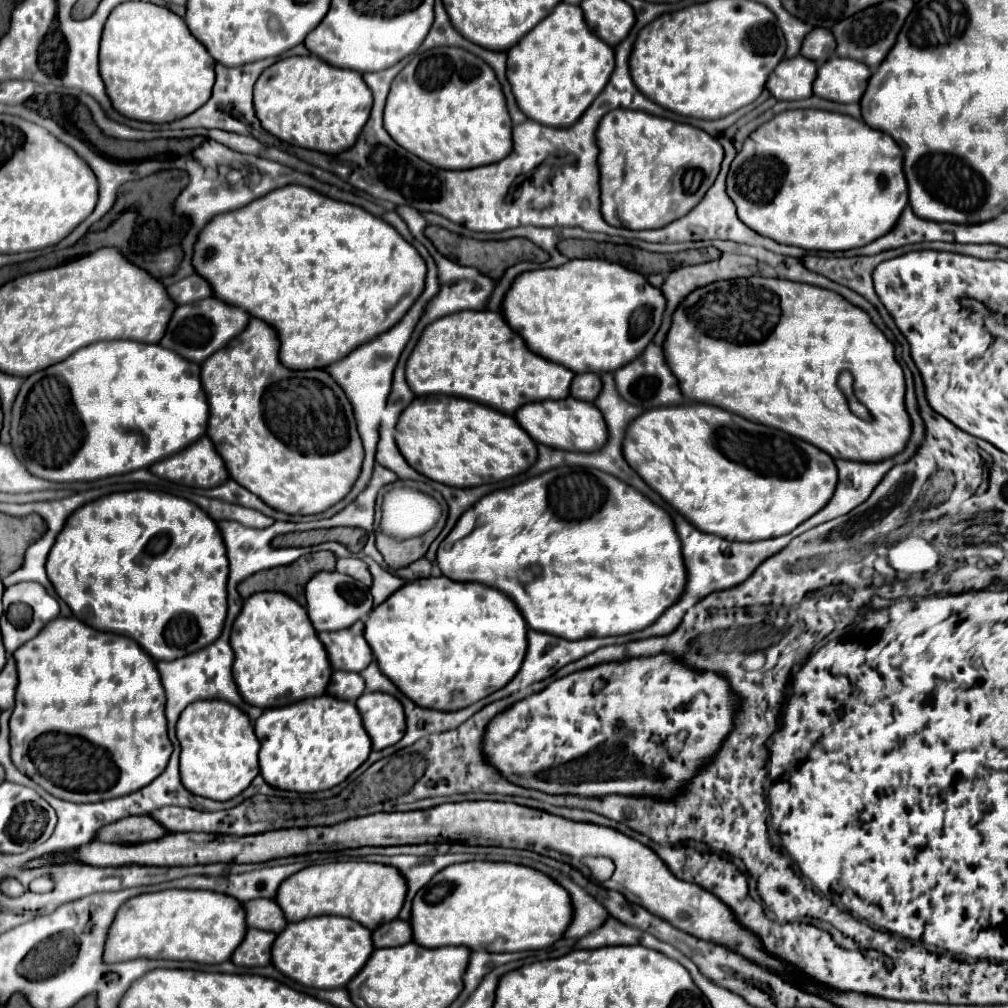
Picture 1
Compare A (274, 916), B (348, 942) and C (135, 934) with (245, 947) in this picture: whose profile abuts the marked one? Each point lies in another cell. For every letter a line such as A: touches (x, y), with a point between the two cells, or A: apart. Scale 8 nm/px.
A: touches (262, 929)
B: touches (271, 948)
C: touches (238, 944)

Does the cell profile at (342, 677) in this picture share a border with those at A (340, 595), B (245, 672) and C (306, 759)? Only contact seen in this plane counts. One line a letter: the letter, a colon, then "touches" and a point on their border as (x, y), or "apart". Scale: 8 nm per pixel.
A: apart
B: touches (329, 682)
C: touches (339, 698)

